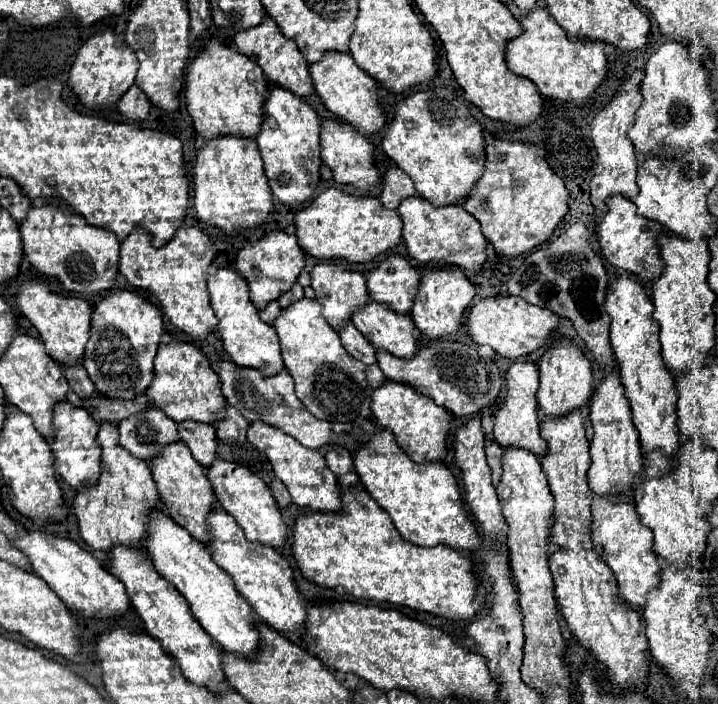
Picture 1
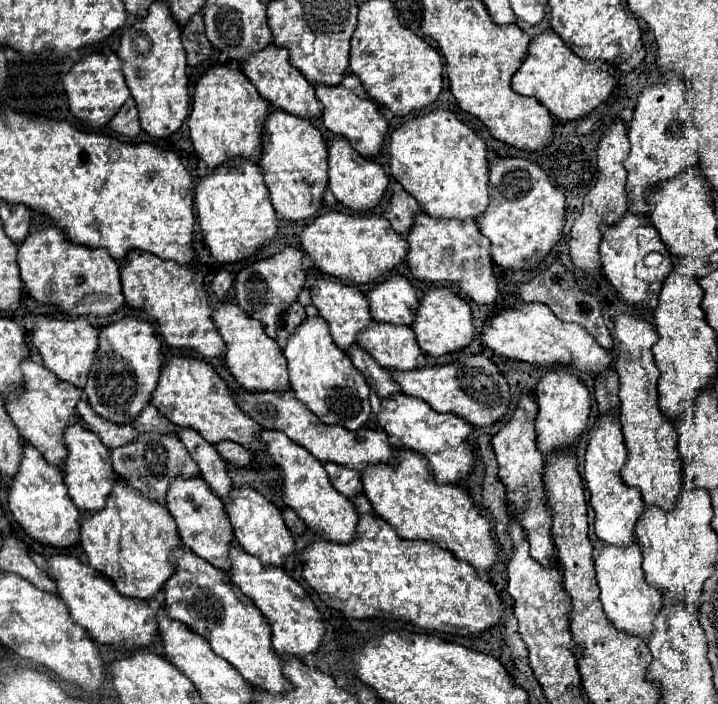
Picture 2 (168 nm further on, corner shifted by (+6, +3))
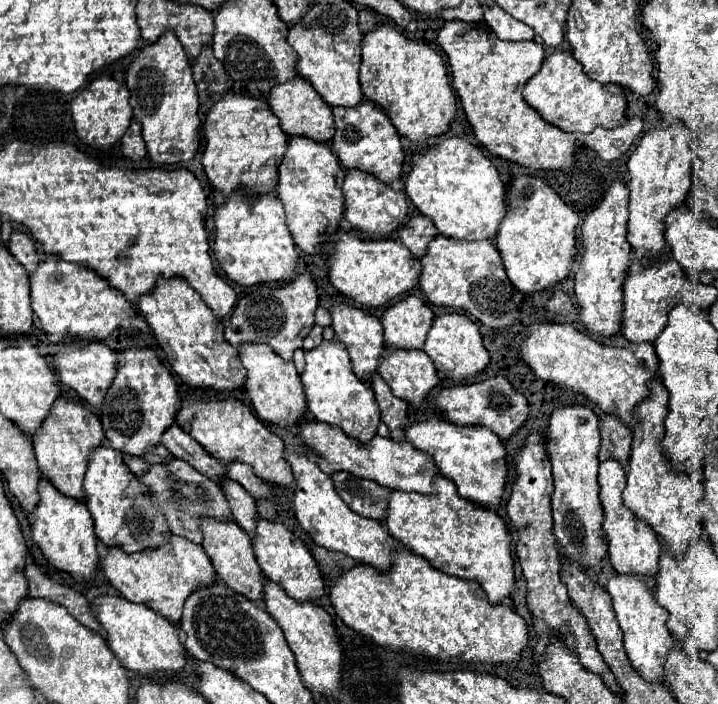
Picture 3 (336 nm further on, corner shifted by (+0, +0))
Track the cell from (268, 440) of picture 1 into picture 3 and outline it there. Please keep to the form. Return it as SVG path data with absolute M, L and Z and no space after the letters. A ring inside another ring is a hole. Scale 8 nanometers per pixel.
M286 452L286 460L292 466L296 480L296 492L294 492L296 520L312 536L312 540L318 546L342 552L360 564L370 564L380 572L388 572L392 568L392 546L388 544L390 534L382 528L382 524L376 524L376 520L364 520L362 516L350 512L344 500L336 496L332 478L324 474L318 468L318 464L312 462L308 456Z

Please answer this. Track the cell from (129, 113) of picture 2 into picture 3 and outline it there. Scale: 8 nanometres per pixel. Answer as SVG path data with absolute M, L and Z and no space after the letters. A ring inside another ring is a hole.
M132 120L126 136L122 138L122 152L132 162L138 162L146 156L146 146L144 146L144 140L142 140L140 124L136 124L136 120Z

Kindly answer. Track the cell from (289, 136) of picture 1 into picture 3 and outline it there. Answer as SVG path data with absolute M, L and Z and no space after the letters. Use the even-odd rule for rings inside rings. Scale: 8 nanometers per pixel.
M290 138L286 156L280 164L280 182L278 182L278 198L282 200L286 208L286 220L290 226L290 232L294 236L294 242L300 250L306 254L318 254L322 244L328 242L328 236L334 234L340 228L340 220L344 218L344 194L342 194L342 182L344 182L344 168L338 162L338 156L326 146L316 144L310 138Z

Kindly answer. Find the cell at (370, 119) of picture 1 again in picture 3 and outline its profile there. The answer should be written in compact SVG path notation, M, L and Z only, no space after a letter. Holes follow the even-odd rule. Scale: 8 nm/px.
M362 102L356 108L334 108L336 134L332 138L332 148L340 158L344 170L362 170L376 176L384 184L392 184L404 172L404 150L400 136L392 126L388 114L372 102Z

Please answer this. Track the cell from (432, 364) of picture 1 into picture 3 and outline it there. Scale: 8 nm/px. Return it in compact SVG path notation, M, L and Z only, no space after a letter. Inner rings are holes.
M504 376L488 378L488 380L482 380L478 384L470 384L470 386L444 388L444 390L436 392L434 404L446 414L446 418L452 424L460 424L460 426L474 426L474 424L478 424L478 426L486 426L502 440L508 440L516 430L520 430L522 424L530 416L528 400L520 392L516 392Z

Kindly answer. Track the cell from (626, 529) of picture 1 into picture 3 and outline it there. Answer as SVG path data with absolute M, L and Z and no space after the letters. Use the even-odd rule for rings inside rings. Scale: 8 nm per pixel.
M614 574L608 584L606 584L606 592L612 598L612 606L616 612L616 620L624 632L624 646L626 646L626 654L634 666L636 672L642 674L644 680L650 682L658 682L658 684L666 684L664 682L664 662L670 654L670 650L674 648L674 640L666 628L666 620L668 620L668 612L666 608L662 608L656 598L652 596L652 592L646 586L646 580L642 576L632 576L632 574Z

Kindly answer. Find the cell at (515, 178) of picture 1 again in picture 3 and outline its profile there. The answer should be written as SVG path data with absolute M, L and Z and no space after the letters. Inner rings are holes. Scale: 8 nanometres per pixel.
M518 176L508 186L508 212L500 222L496 246L502 254L506 274L516 290L538 294L554 288L570 274L576 248L576 226L580 216L536 176Z

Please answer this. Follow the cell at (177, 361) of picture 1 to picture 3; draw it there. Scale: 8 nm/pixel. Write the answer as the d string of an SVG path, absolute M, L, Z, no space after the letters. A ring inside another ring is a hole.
M208 398L208 400L188 400L182 404L182 408L176 414L176 424L188 432L198 444L202 444L202 448L222 460L222 464L230 464L230 462L244 462L250 464L254 474L274 486L286 486L290 488L294 478L292 478L292 470L286 464L284 458L284 444L282 440L272 434L254 414L250 408L246 408L242 402L238 400L218 400L218 398Z

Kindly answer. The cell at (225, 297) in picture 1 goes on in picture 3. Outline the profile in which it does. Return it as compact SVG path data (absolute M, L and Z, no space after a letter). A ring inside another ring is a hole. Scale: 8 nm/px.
M242 344L238 352L244 368L248 370L246 392L258 418L278 428L296 426L306 416L306 396L302 390L302 380L294 368L294 362L282 360L266 344Z

